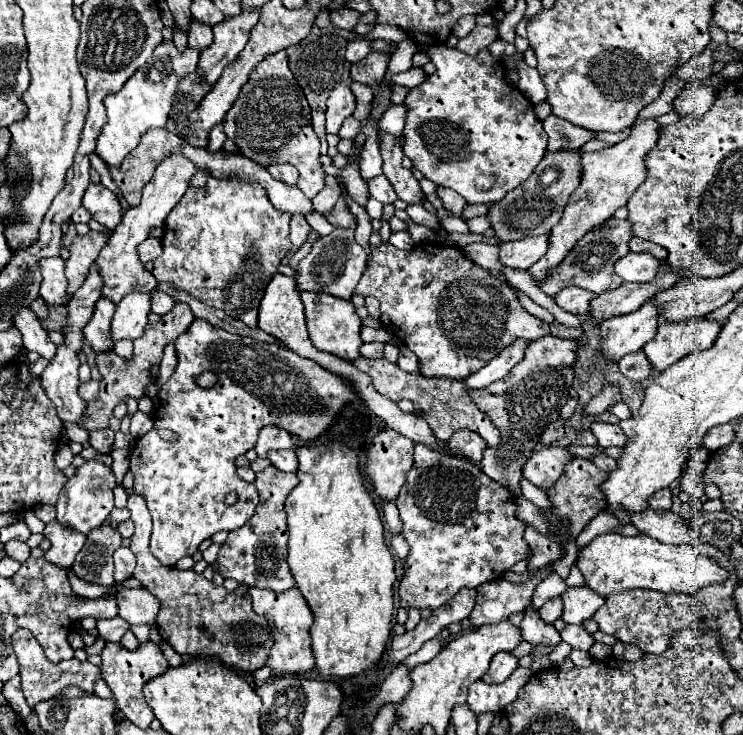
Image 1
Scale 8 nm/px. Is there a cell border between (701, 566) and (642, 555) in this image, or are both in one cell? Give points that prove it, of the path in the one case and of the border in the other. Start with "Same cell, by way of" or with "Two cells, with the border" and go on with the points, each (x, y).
Same cell, by way of (694, 579)

